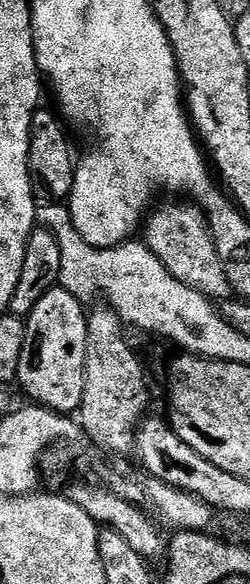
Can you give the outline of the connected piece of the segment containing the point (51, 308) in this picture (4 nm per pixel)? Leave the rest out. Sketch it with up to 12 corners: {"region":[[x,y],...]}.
{"region":[[55,286],[26,321],[17,383],[79,411],[87,309]]}

